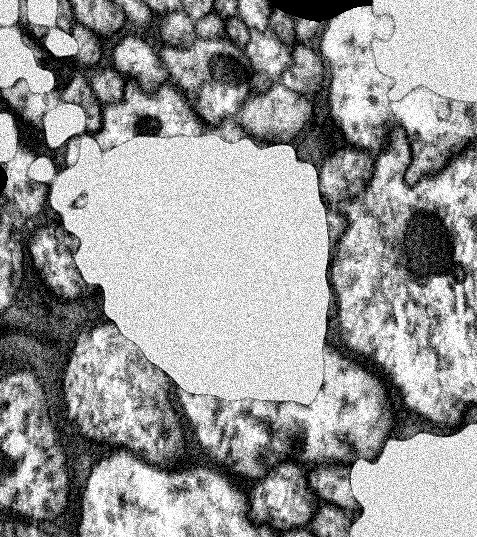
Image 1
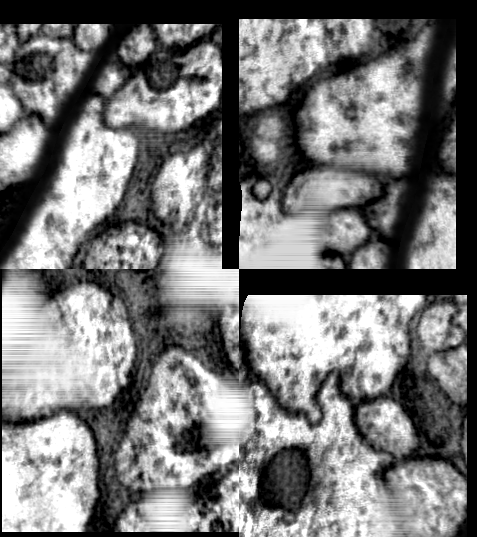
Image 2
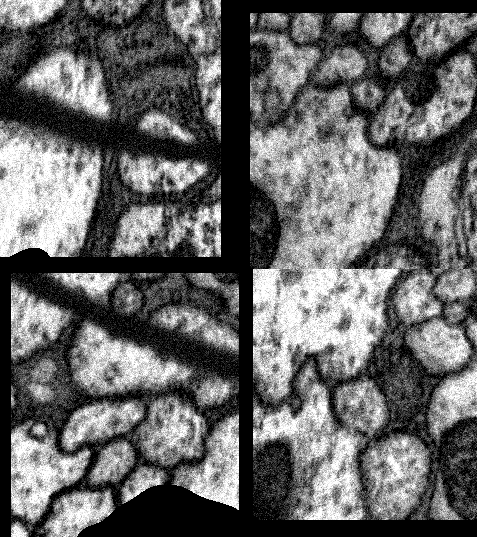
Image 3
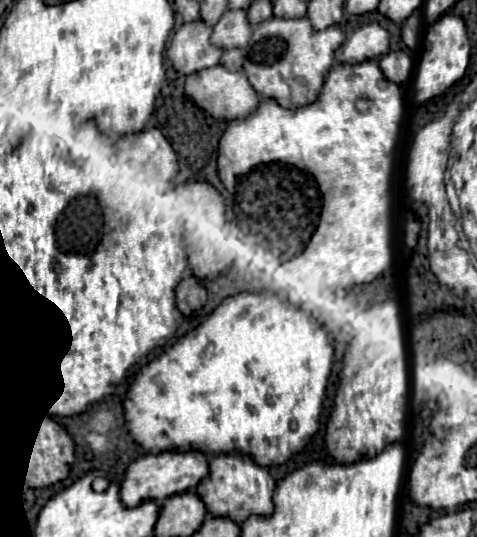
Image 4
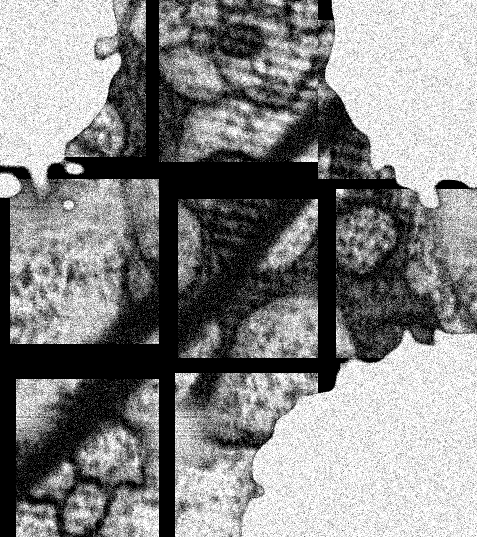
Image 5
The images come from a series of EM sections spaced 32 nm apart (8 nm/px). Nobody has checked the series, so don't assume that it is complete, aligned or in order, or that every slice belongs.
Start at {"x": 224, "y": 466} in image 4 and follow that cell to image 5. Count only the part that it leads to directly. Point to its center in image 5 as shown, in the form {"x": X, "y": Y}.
{"x": 110, "y": 452}

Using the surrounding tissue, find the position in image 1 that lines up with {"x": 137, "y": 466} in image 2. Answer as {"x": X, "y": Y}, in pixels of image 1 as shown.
{"x": 49, "y": 495}

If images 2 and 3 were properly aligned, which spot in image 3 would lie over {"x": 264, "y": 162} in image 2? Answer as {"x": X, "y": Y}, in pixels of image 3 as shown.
{"x": 40, "y": 404}

